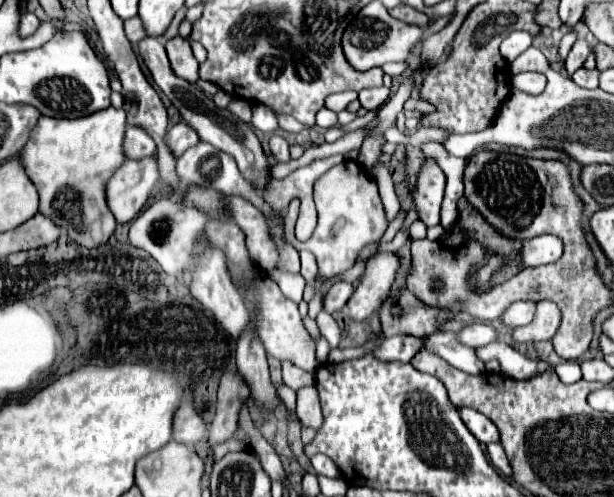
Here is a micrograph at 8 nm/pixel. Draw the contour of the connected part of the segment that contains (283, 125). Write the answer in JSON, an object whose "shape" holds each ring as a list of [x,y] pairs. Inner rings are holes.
{"shape":[[[276,114],[276,118],[278,118],[278,126],[280,126],[280,130],[286,132],[286,134],[296,134],[296,132],[302,132],[302,130],[304,130],[304,126],[300,126],[292,116]]]}

